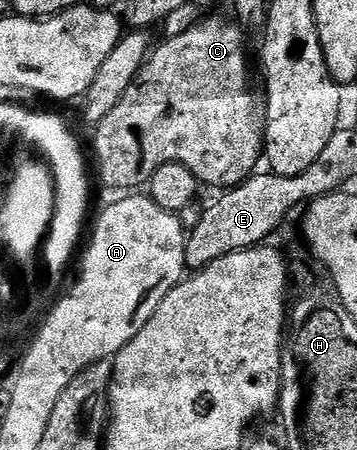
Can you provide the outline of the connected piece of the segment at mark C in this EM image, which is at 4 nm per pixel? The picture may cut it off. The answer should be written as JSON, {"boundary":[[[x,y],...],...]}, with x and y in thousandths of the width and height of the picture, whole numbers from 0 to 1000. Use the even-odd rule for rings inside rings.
{"boundary":[[[583,40],[549,56],[546,62],[521,67],[521,76],[499,76],[496,80],[471,80],[462,98],[434,100],[431,113],[417,122],[415,131],[392,151],[392,160],[381,167],[381,176],[370,180],[370,189],[353,200],[353,209],[342,209],[342,218],[331,227],[331,236],[319,236],[319,244],[308,244],[308,253],[297,253],[297,262],[286,262],[280,276],[266,278],[269,313],[261,316],[258,329],[269,336],[269,382],[280,389],[280,400],[303,418],[359,418],[347,422],[381,422],[389,413],[412,411],[415,398],[431,387],[431,378],[443,378],[443,369],[457,364],[507,364],[521,369],[521,378],[532,378],[532,387],[543,387],[563,411],[594,418],[616,418],[605,422],[636,422],[641,418],[664,418],[681,400],[692,400],[697,391],[720,380],[717,362],[731,362],[734,340],[739,333],[739,278],[745,273],[745,240],[711,207],[695,198],[695,124],[683,118],[683,80],[669,51],[636,53],[627,44],[605,44],[608,40]]]}

